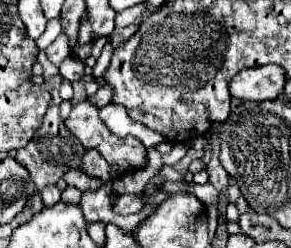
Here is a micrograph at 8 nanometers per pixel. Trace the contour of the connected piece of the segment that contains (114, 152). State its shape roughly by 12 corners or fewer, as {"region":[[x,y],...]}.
{"region":[[88,101],[66,125],[86,149],[96,147],[124,171],[144,167],[146,147],[116,137]]}

